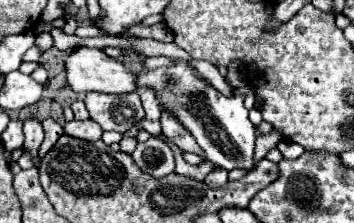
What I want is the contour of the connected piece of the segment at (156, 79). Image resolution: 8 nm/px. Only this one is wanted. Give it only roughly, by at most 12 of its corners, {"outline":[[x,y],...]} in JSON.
{"outline":[[190,61],[138,73],[192,133],[204,159],[252,169],[242,97],[224,97]]}

